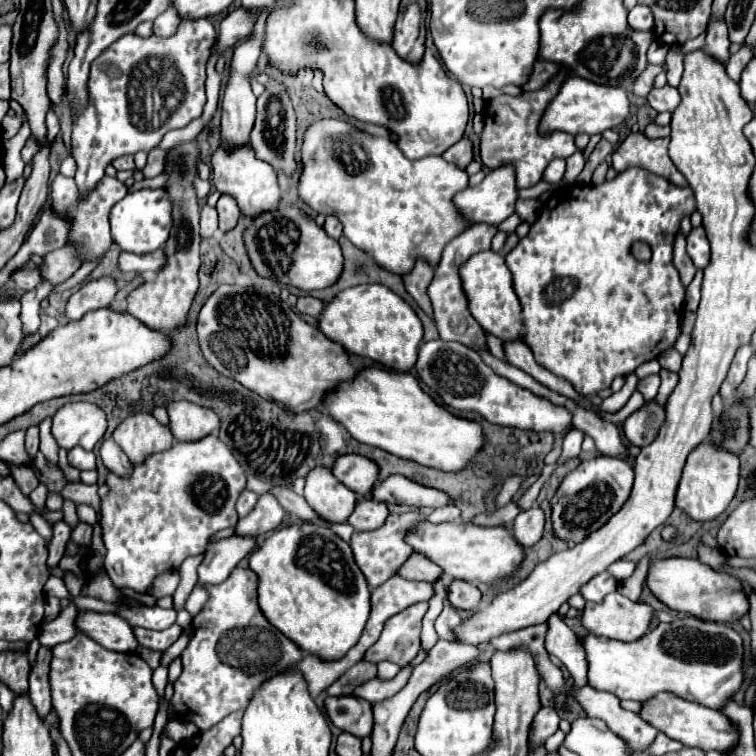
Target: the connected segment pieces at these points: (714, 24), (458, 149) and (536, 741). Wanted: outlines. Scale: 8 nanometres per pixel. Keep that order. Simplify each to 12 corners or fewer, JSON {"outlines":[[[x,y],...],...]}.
{"outlines":[[[710,17],[704,51],[728,61],[728,29],[724,19]],[[460,139],[442,157],[466,169],[472,161],[472,141]],[[540,707],[529,739],[532,747],[544,745],[558,731],[554,707]]]}

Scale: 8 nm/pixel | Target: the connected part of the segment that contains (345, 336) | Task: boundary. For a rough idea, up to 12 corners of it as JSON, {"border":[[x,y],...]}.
{"border":[[384,285],[340,291],[318,329],[348,353],[414,367],[422,323]]}

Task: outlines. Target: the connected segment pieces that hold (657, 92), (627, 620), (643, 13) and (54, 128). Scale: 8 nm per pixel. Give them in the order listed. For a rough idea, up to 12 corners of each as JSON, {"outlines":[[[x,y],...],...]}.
{"outlines":[[[664,85],[652,89],[648,103],[658,113],[674,111],[678,89]],[[614,591],[588,601],[592,635],[630,643],[648,631],[652,607]],[[644,5],[628,13],[628,23],[636,31],[652,31],[654,17]],[[54,111],[46,115],[49,141],[54,141],[60,133],[60,123]]]}

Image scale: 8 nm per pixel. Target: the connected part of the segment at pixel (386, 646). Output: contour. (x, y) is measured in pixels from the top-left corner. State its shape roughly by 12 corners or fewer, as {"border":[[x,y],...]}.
{"border":[[428,603],[386,621],[364,661],[408,665],[420,651]]}

